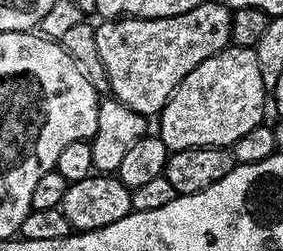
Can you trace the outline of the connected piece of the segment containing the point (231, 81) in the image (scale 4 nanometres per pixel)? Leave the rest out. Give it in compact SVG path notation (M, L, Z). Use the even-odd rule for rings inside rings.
M255 48L223 49L221 53L215 53L210 59L198 63L198 67L194 67L194 71L190 71L190 75L186 75L180 86L172 92L158 114L158 135L170 151L198 147L231 147L235 141L242 139L242 135L246 135L246 131L254 131L254 127L258 127L265 120L264 96L266 90L262 83L262 71L258 71L258 55Z

